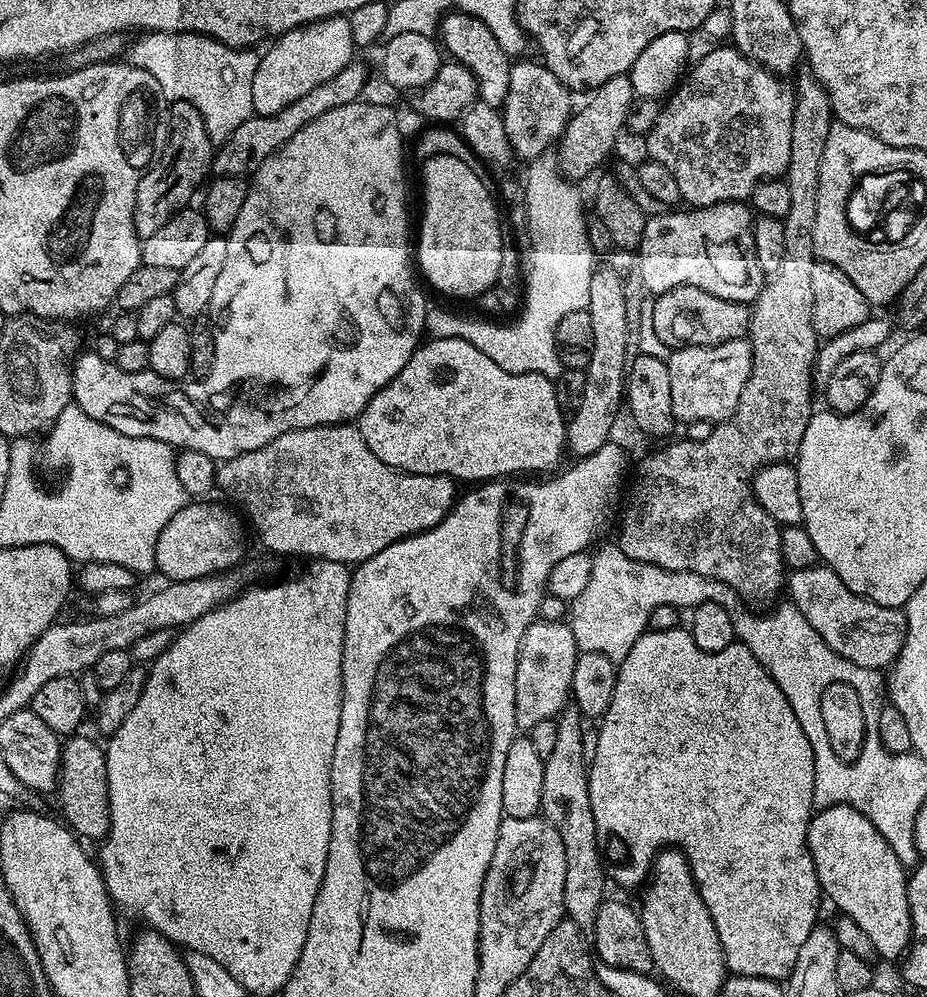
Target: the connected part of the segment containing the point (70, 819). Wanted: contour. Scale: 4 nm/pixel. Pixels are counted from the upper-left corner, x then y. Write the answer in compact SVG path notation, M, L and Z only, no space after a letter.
M69 735L63 741L60 750L60 778L58 781L60 806L64 810L63 819L77 837L83 838L85 841L100 842L110 830L105 749L101 745L99 748L90 737L80 735Z

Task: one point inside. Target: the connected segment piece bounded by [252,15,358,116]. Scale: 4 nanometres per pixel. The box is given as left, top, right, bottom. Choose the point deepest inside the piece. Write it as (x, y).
(295, 62)

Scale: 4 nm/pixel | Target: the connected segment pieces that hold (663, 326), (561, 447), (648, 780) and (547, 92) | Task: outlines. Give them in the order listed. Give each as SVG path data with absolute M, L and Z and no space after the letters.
M678 286L664 292L652 300L652 305L652 334L656 340L664 342L669 350L694 346L705 348L722 342L745 339L752 321L749 305L706 294L706 290L698 290L694 286Z
M432 338L421 343L420 347L414 350L410 362L406 362L406 366L402 366L402 370L398 370L396 377L386 386L382 386L382 390L378 390L378 394L374 394L374 398L370 398L370 402L360 411L358 427L369 449L388 468L394 468L400 472L411 472L414 475L448 476L455 482L462 482L462 480L491 482L497 478L515 477L512 476L515 472L551 473L561 467L560 459L566 456L568 432L566 413L559 408L558 400L555 397L555 386L549 377L533 372L530 374L514 374L502 370L500 363L490 362L490 358L486 354L482 354L482 350L478 350L478 346L470 346L470 342L466 342L462 338Z
M683 627L657 632L646 630L638 642L630 646L630 654L619 661L612 707L604 713L602 723L604 725L596 736L596 749L593 752L591 749L588 766L590 810L594 814L596 828L628 836L628 840L632 840L632 848L636 848L636 852L644 852L644 856L655 857L657 852L666 848L683 852L694 882L702 894L702 902L706 902L706 910L710 910L710 918L714 918L714 926L724 951L725 969L737 976L787 981L794 970L794 962L798 962L798 950L802 950L806 938L810 938L810 930L817 927L816 911L820 908L822 893L808 849L808 824L814 815L814 750L806 738L806 730L802 730L794 710L770 674L758 662L758 658L750 654L745 644L733 642L721 652L703 652L698 650L691 631Z
M526 59L512 65L510 86L502 105L502 117L513 153L519 159L521 156L524 162L531 162L545 155L559 141L574 112L574 105L568 97L571 96L569 89L564 87L561 80L554 78L552 71L535 59Z

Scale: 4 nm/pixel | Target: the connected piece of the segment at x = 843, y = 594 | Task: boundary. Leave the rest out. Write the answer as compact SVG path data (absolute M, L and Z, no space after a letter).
M826 566L797 568L786 576L787 599L818 630L820 637L842 658L854 662L854 666L866 666L877 670L887 669L896 663L896 656L904 645L908 624L899 608L878 606L878 602L854 594Z

